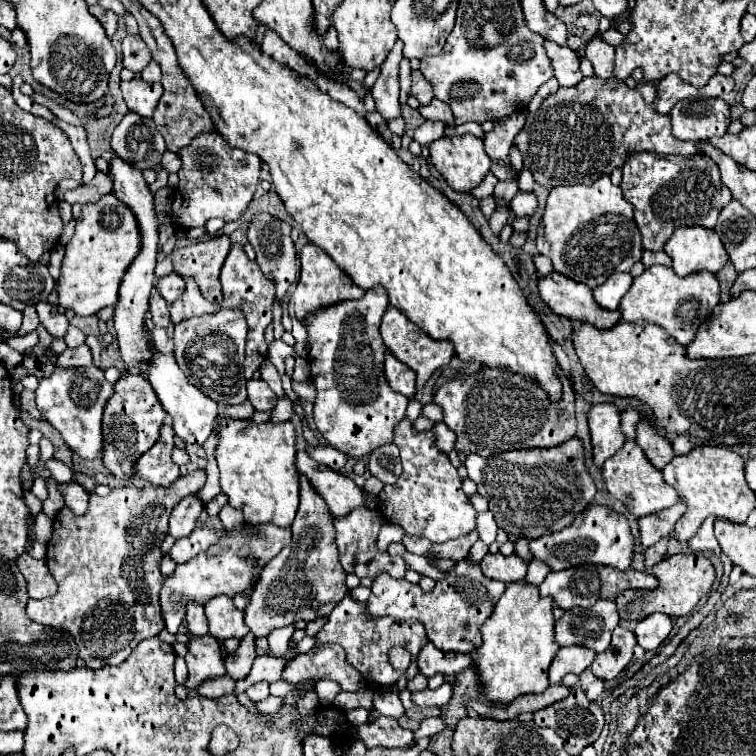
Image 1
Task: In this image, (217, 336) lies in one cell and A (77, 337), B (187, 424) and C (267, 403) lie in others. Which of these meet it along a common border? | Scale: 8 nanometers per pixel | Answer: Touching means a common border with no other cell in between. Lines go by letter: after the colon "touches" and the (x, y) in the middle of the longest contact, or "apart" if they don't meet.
A: apart
B: touches (193, 383)
C: touches (246, 390)

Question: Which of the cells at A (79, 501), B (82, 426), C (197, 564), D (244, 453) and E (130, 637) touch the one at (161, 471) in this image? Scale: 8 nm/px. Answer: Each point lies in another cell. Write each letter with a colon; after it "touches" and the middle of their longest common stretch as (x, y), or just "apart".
A: apart
B: apart
C: apart
D: apart
E: touches (170, 484)

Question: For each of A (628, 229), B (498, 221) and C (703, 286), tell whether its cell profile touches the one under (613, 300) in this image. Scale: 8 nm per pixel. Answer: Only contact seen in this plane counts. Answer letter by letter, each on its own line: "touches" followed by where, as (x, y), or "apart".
A: touches (608, 277)
B: apart
C: touches (625, 293)

